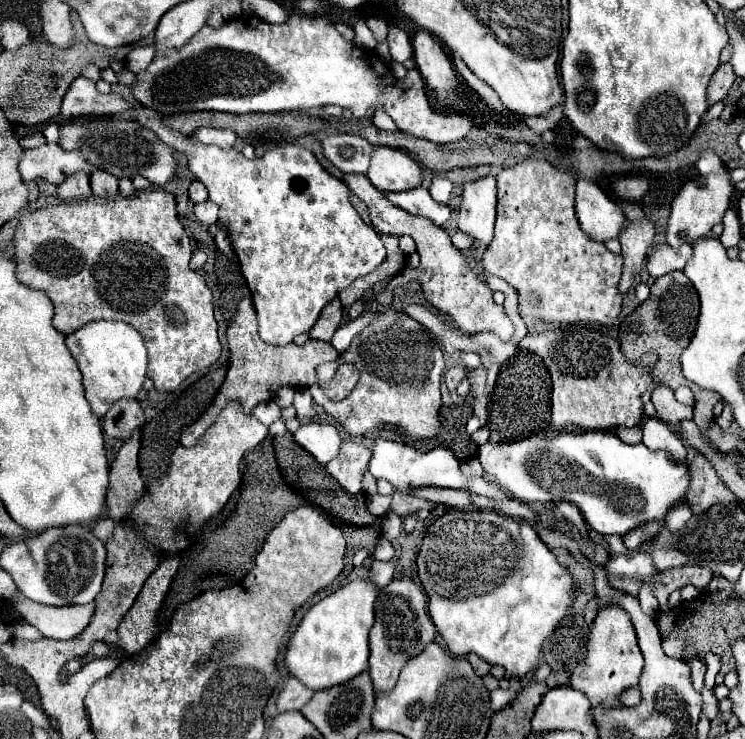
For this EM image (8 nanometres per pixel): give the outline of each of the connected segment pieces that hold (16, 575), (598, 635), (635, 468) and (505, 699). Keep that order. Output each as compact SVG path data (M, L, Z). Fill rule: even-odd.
M49 528L39 536L5 546L1 566L11 574L19 592L29 600L49 606L91 604L101 592L105 574L105 546L89 528Z
M605 608L597 614L589 644L587 644L587 656L585 660L575 668L571 674L571 688L583 692L591 702L591 718L595 716L595 708L621 708L621 694L627 688L633 688L639 684L643 670L643 656L639 652L635 630L631 628L631 620L627 618L627 612L621 608Z
M583 432L583 434L557 434L553 438L523 438L509 444L483 444L477 454L485 478L497 484L505 494L511 494L515 500L531 502L573 502L585 522L599 534L627 534L639 524L649 520L661 520L667 512L685 500L685 490L689 484L687 464L677 464L667 450L649 450L643 444L627 446L613 432Z
M493 690L491 692L491 710L493 712L497 712L497 710L501 710L505 704L509 704L511 700L515 698L515 692L513 690Z

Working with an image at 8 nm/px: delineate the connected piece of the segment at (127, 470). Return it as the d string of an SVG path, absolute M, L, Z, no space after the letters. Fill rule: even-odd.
M139 430L121 446L111 464L111 484L107 492L107 512L111 518L123 518L129 506L145 492L143 476L137 464L139 452Z

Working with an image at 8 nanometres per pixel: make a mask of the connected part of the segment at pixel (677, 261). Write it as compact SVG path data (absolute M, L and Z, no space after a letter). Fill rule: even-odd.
M657 244L647 260L647 270L653 278L659 278L663 274L683 270L687 260L691 258L691 244L683 244L679 248L671 248L669 244Z

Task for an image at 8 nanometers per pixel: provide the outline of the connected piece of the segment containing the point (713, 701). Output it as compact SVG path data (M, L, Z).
M703 690L701 692L701 696L703 696L703 714L709 718L709 720L713 720L715 716L717 716L717 712L719 712L719 702L717 702L717 698L713 696L713 692L711 690Z

